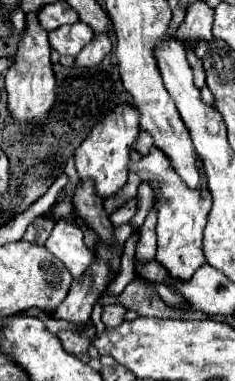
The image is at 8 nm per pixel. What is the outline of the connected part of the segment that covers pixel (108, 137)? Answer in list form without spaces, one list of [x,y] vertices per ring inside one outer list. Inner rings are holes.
[[[119,105],[111,113],[107,113],[83,139],[83,143],[75,151],[75,165],[79,179],[93,179],[97,193],[107,199],[109,195],[117,193],[127,181],[127,163],[129,163],[129,149],[139,135],[139,111],[133,105]]]

